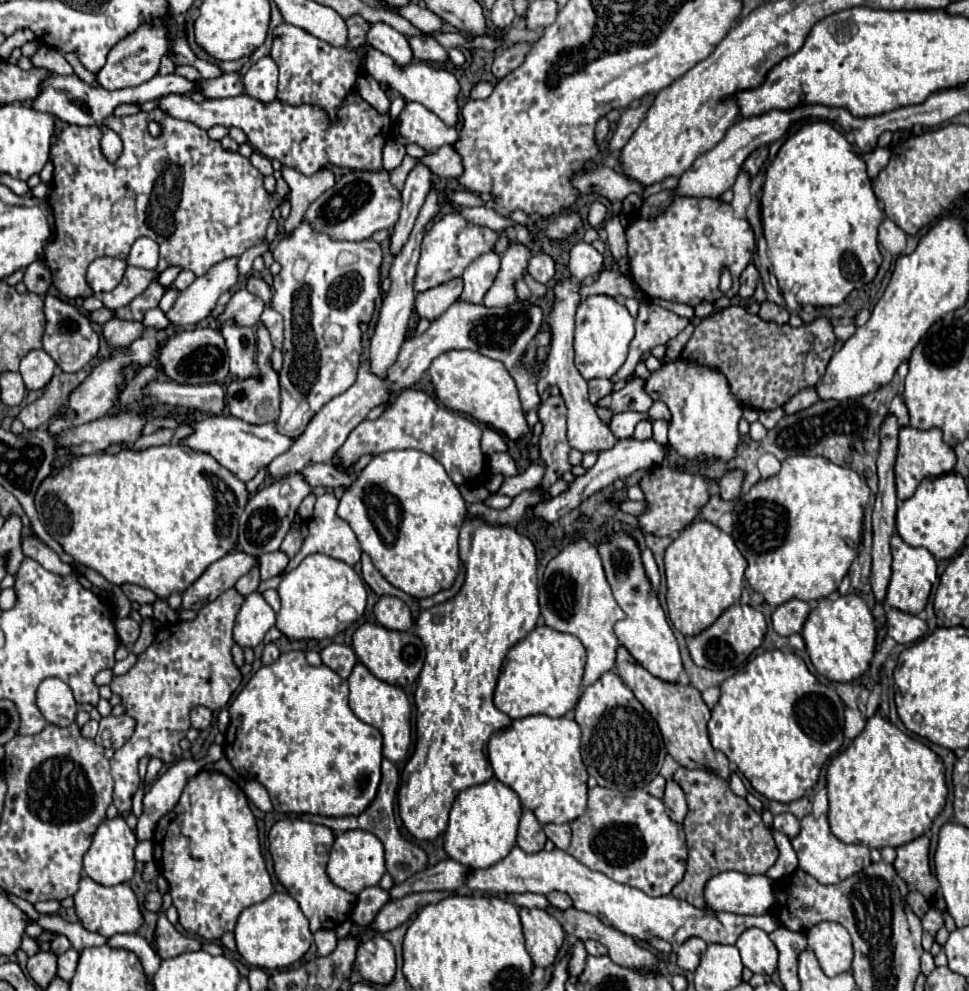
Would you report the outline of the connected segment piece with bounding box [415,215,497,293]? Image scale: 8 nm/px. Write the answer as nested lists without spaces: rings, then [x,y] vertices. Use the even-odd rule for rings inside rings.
[[[445,215],[441,219],[437,219],[429,227],[429,231],[425,233],[423,243],[421,243],[421,257],[419,257],[419,265],[417,265],[417,277],[415,277],[415,293],[427,291],[431,287],[437,287],[445,281],[459,277],[473,259],[477,259],[485,251],[491,251],[495,247],[495,241],[497,241],[495,231],[471,225],[461,215]]]

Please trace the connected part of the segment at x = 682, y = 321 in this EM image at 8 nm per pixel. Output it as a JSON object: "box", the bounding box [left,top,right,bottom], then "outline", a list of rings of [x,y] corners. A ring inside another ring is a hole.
{"box":[613,301,689,381],"outline":[[[643,301],[639,315],[635,319],[635,337],[629,345],[629,357],[623,363],[623,367],[613,375],[613,381],[619,381],[633,373],[645,351],[651,351],[657,345],[665,345],[687,325],[689,319],[679,317],[673,311],[663,309],[651,301]]]}

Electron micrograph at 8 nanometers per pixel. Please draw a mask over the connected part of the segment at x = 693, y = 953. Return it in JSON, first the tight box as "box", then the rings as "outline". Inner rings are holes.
{"box":[677,937,707,971],"outline":[[[691,937],[677,947],[677,965],[685,971],[695,971],[705,951],[707,951],[707,943],[699,937]]]}

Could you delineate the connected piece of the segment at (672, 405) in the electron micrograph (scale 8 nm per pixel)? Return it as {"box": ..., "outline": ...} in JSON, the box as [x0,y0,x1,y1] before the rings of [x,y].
{"box":[645,357,741,461],"outline":[[[677,357],[659,371],[651,373],[645,389],[653,399],[661,399],[669,407],[669,443],[681,457],[695,461],[699,455],[705,459],[735,457],[735,447],[741,437],[737,429],[741,419],[741,403],[731,393],[729,381],[723,373],[719,373],[719,369],[703,365],[695,359]]]}

